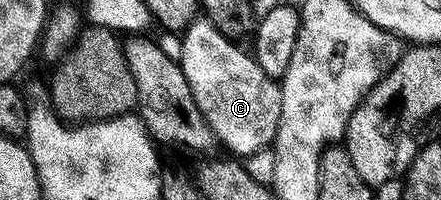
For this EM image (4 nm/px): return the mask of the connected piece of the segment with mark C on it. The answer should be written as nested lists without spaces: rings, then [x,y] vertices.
[[[197,19],[182,34],[183,51],[179,58],[186,81],[193,91],[198,109],[205,115],[220,142],[241,159],[248,159],[260,152],[270,150],[279,134],[279,124],[283,114],[283,90],[280,82],[265,75],[263,69],[252,55],[239,50],[236,42],[227,38],[218,27],[208,19]]]

